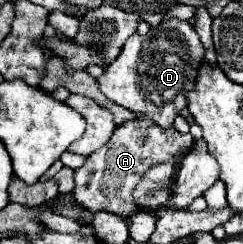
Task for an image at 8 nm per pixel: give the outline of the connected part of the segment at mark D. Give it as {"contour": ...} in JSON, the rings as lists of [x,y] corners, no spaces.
{"contour":[[[170,17],[156,27],[150,27],[146,35],[134,33],[122,47],[116,61],[112,61],[104,75],[98,79],[100,91],[134,113],[144,113],[160,127],[170,127],[176,115],[188,105],[186,93],[196,87],[200,65],[204,63],[202,41],[188,21]]]}

